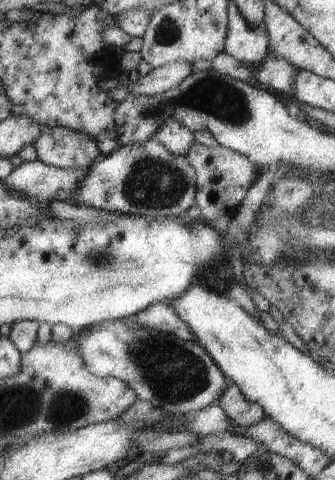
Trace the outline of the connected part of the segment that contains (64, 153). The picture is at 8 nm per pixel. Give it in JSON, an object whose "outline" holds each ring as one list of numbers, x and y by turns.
{"outline":[[61,126,43,128,32,147,41,163,63,169,88,166,101,154,91,136]]}

